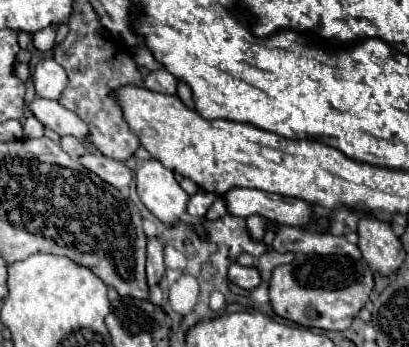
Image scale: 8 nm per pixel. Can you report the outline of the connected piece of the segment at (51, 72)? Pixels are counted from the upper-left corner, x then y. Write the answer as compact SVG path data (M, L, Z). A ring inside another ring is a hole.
M53 57L41 59L35 65L31 79L35 85L35 93L45 99L59 99L67 85L67 73Z

